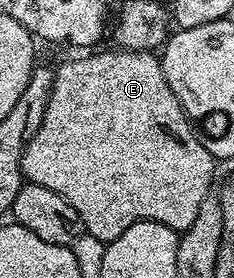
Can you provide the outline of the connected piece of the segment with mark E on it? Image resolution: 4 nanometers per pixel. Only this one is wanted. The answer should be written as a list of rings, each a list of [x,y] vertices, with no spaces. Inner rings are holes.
[[[100,49],[98,52],[88,53],[91,54],[88,58],[75,58],[72,62],[67,62],[63,67],[58,67],[55,70],[53,89],[47,101],[41,126],[37,128],[37,132],[23,149],[21,168],[24,179],[33,184],[41,184],[41,188],[49,188],[49,192],[57,192],[57,196],[69,200],[69,204],[73,204],[73,209],[77,211],[77,216],[81,216],[84,231],[97,236],[97,240],[101,240],[104,244],[117,240],[117,236],[121,236],[121,232],[125,232],[125,228],[138,222],[160,222],[177,232],[188,230],[193,224],[193,220],[197,220],[197,212],[209,192],[211,179],[215,176],[217,160],[203,147],[195,127],[187,119],[183,106],[169,88],[169,84],[165,80],[162,61],[149,50],[110,49]]]

